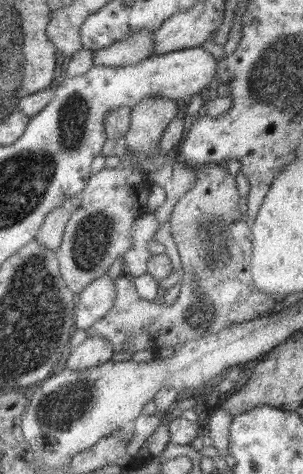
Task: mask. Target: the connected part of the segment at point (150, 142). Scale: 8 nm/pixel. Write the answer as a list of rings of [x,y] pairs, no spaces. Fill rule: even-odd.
[[[149,95],[143,97],[135,106],[130,108],[129,128],[124,136],[127,150],[136,153],[145,153],[146,155],[154,155],[161,153],[158,149],[158,140],[160,134],[165,130],[167,123],[177,116],[177,103],[169,100],[169,98],[157,95]]]

